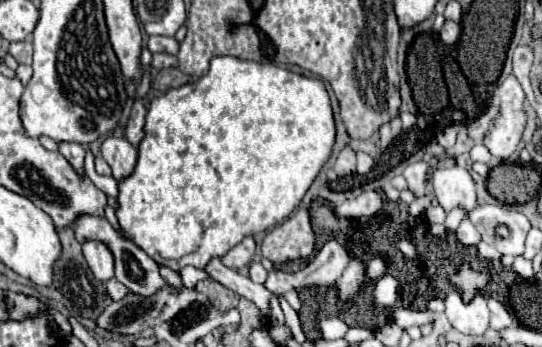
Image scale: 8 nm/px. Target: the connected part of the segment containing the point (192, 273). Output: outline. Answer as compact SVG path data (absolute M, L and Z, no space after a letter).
M186 266L186 268L180 272L180 276L182 276L184 286L190 286L190 290L192 290L200 280L210 278L204 270L196 270L196 268L192 268L192 266Z

